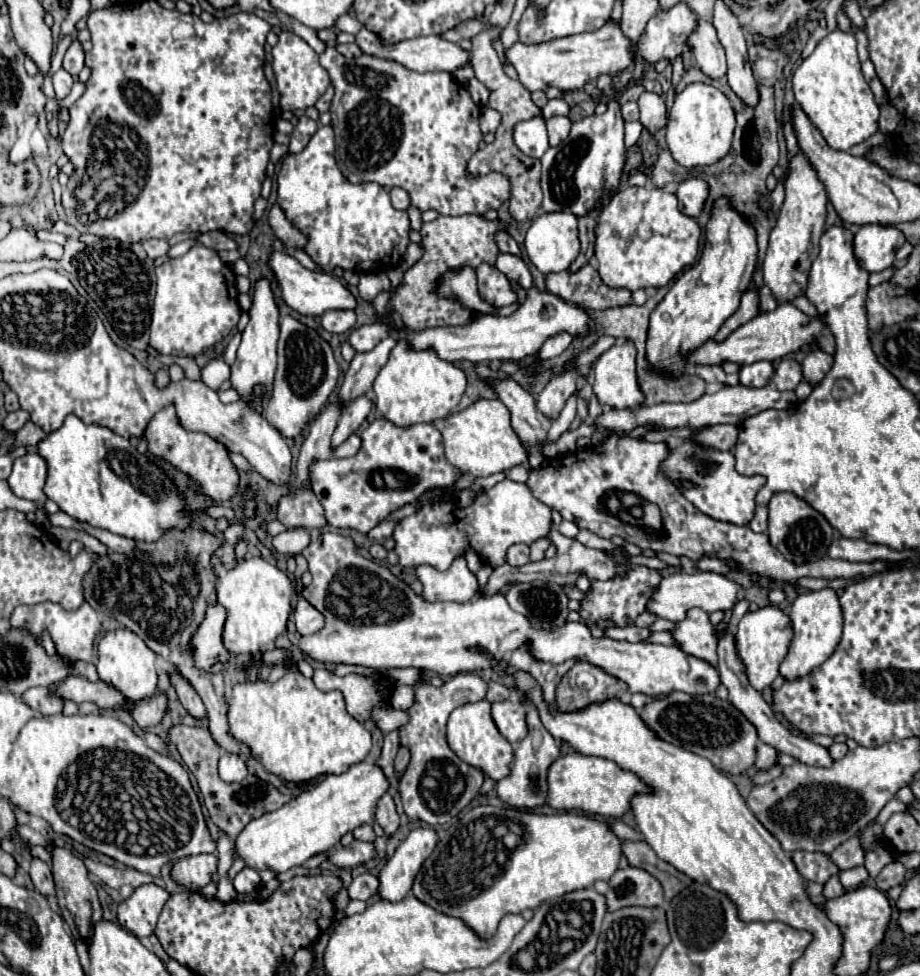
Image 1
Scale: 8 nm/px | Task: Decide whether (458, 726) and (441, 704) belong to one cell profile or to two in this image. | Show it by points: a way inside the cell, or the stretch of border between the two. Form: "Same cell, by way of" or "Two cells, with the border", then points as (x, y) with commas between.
Two cells, with the border (486, 698), (476, 703), (467, 703), (457, 707), (450, 714), (446, 726), (449, 747), (465, 763), (481, 769), (486, 777)

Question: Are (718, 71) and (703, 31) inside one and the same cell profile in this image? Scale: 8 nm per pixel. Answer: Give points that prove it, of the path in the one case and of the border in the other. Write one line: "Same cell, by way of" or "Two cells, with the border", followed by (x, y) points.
Same cell, by way of (708, 52)

